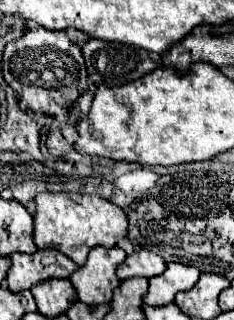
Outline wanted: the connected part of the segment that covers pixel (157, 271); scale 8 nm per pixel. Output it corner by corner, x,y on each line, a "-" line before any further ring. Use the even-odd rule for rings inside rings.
137,251
133,255
129,255
119,267
117,267
117,277
123,281
123,279
129,279
129,277
145,277
145,279
151,279
151,277
157,277
165,271
165,261
157,255
157,253
151,253
151,251

